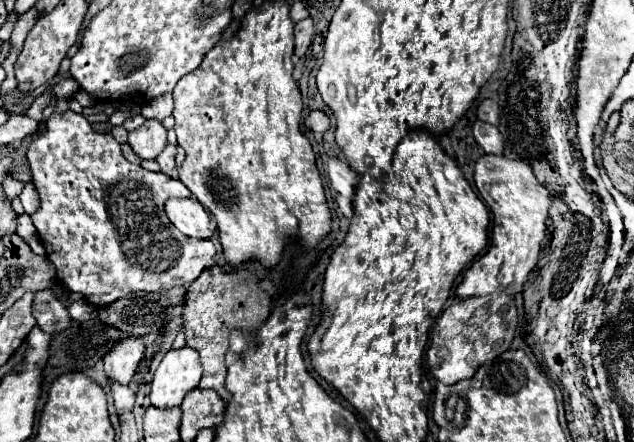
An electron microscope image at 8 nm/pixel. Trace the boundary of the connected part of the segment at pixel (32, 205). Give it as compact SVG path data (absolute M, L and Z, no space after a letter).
M31 182L25 184L19 200L21 200L21 204L23 204L27 214L33 214L39 208L39 196L37 196L37 190L35 190L35 186Z

